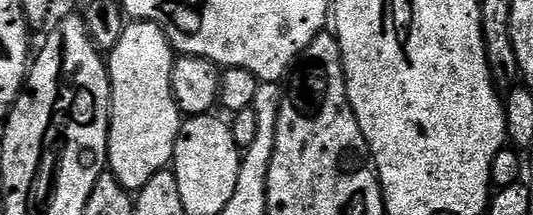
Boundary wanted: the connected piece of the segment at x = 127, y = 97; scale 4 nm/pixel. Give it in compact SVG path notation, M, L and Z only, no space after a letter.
M149 21L125 24L124 34L107 54L112 85L107 168L129 191L147 190L156 173L172 165L182 124L182 112L172 93L173 60L174 50L168 37Z

